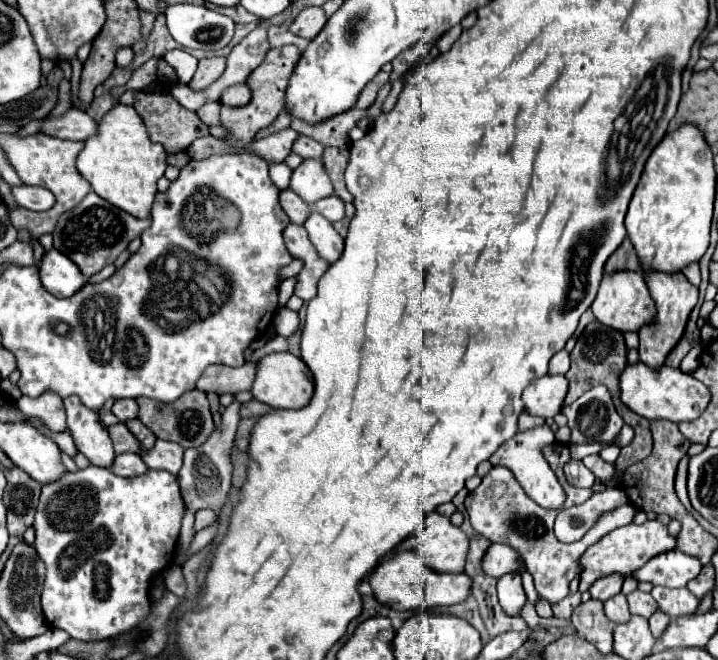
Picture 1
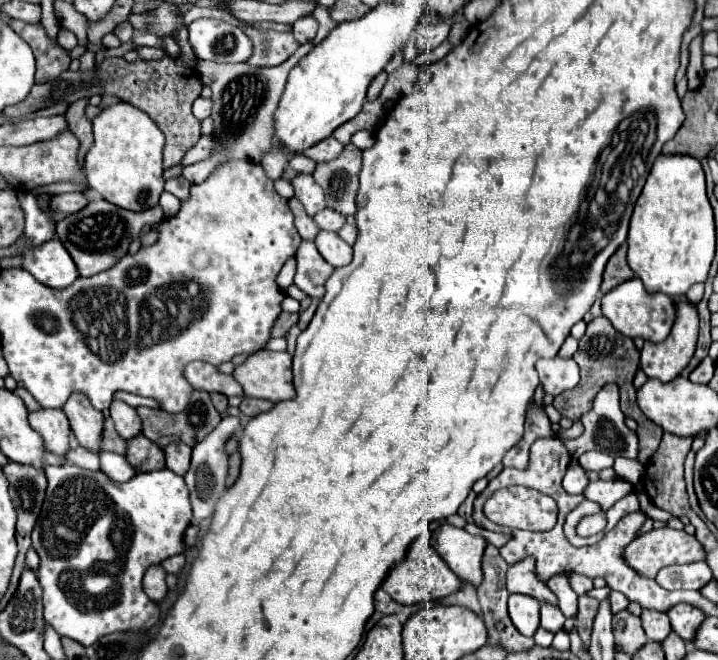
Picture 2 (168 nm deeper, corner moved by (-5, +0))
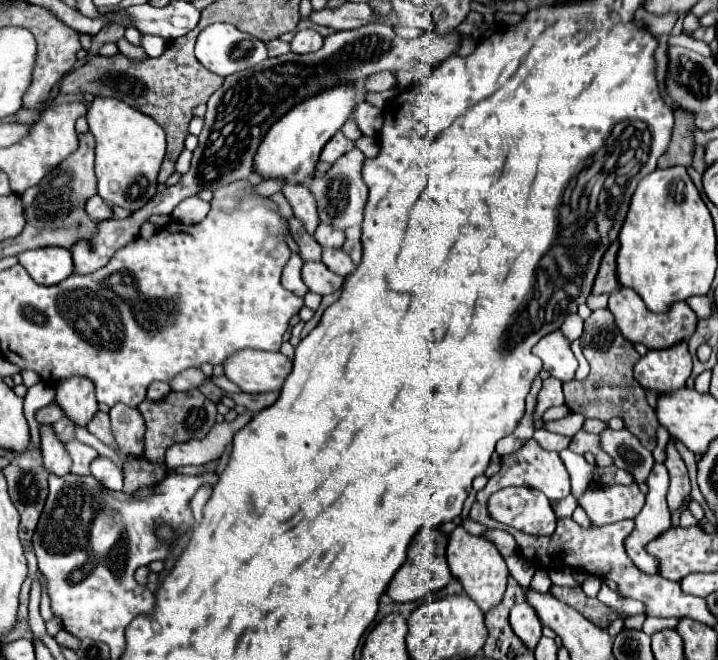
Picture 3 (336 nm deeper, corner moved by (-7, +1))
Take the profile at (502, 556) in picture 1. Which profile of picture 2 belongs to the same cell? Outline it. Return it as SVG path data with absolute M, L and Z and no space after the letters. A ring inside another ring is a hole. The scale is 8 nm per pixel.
M523 557L523 561L517 561L515 565L509 565L507 569L507 589L509 593L525 593L539 601L557 603L557 597L551 593L551 589L539 581L535 573L535 559Z

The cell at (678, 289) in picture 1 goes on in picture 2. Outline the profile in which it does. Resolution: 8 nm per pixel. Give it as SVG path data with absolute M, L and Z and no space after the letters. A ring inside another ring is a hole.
M683 297L683 299L677 299L675 313L677 313L675 315L675 325L673 325L669 337L665 341L661 341L661 343L647 341L645 347L641 349L641 369L645 371L647 377L655 377L659 381L671 381L687 367L689 359L693 357L695 343L697 343L697 329L699 329L697 307L687 297Z

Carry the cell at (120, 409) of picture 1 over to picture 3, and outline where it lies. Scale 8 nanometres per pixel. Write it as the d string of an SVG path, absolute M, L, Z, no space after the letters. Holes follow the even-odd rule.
M115 404L109 412L111 416L111 432L119 446L119 454L127 458L141 458L143 456L143 434L145 422L137 408Z

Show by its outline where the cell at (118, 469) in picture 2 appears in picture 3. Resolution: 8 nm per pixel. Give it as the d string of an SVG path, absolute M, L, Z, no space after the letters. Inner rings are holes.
M95 458L91 464L91 476L105 486L107 490L121 490L123 488L123 478L119 468L109 460L109 458Z

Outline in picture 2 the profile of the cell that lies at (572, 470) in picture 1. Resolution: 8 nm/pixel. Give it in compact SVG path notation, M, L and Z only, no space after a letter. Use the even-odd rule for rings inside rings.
M573 463L567 473L565 473L565 479L563 479L563 489L567 493L583 493L585 487L589 485L589 477L585 473L585 469L579 465L579 463Z

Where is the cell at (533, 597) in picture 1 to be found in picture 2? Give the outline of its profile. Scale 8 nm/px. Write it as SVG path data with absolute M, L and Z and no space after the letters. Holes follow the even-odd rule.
M543 601L541 603L541 627L555 633L563 623L565 623L565 615L561 613L561 609L557 605L553 605L553 603Z

